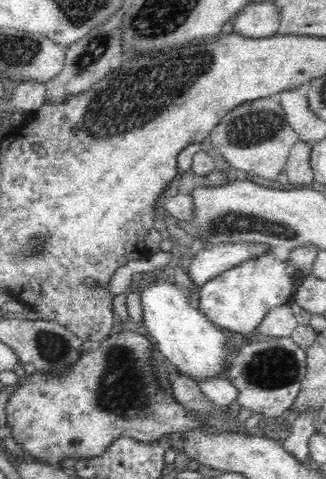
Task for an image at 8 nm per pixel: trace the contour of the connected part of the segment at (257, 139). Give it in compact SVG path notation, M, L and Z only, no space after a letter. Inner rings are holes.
M268 96L266 98L259 98L258 100L252 100L240 106L236 106L234 110L230 110L219 124L212 129L209 134L210 146L216 149L224 158L226 162L230 164L230 167L236 168L236 170L242 170L246 172L247 177L253 179L264 180L277 180L278 175L281 172L286 171L287 160L291 149L299 142L300 137L298 133L290 126L290 123L286 120L286 115L282 105L276 96Z

